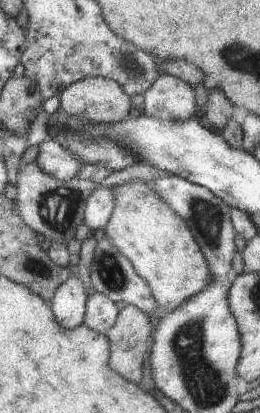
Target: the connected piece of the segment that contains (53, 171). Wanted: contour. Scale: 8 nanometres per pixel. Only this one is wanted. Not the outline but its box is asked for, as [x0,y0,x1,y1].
[38,138,85,181]

